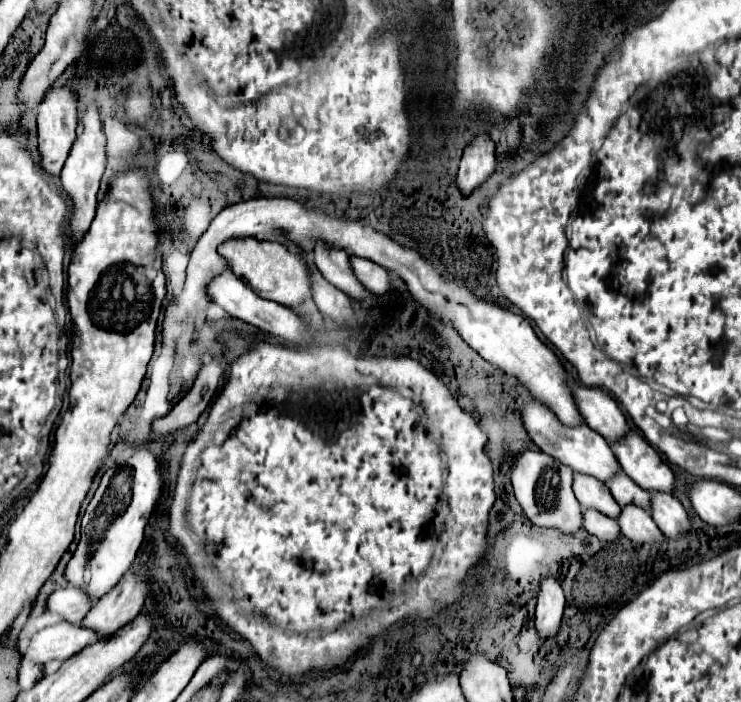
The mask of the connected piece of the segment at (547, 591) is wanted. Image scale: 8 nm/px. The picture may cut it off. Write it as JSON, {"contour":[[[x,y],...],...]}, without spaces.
{"contour":[[[553,576],[543,578],[539,586],[537,612],[535,612],[535,624],[537,624],[539,636],[545,638],[559,630],[563,608],[565,608],[565,594],[561,588],[561,582]]]}

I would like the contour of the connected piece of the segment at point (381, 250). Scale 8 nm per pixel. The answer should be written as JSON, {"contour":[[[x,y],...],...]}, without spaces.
{"contour":[[[253,198],[247,202],[239,202],[233,206],[227,206],[221,210],[213,222],[209,224],[207,232],[199,238],[197,246],[191,252],[191,260],[187,266],[187,280],[183,286],[183,292],[179,298],[175,298],[167,310],[163,320],[163,344],[177,348],[179,340],[197,328],[199,322],[205,322],[207,308],[211,306],[211,300],[207,296],[207,284],[211,278],[219,276],[223,270],[229,268],[229,262],[217,254],[217,248],[231,240],[231,238],[247,238],[253,236],[257,240],[277,240],[285,244],[299,246],[303,252],[313,252],[317,242],[323,242],[331,248],[339,248],[349,252],[357,258],[367,258],[391,272],[395,272],[409,288],[413,300],[427,308],[431,316],[435,316],[441,322],[449,322],[459,336],[477,350],[487,362],[501,368],[505,374],[515,374],[535,398],[541,402],[547,402],[551,410],[555,410],[557,418],[567,424],[581,422],[579,410],[575,410],[575,402],[571,402],[571,390],[567,390],[567,372],[561,366],[559,358],[549,350],[533,332],[529,322],[513,314],[507,308],[501,308],[493,302],[477,298],[463,282],[447,280],[443,278],[435,266],[425,260],[417,250],[405,248],[397,244],[395,240],[387,238],[383,232],[377,232],[365,222],[359,220],[347,220],[337,218],[321,210],[309,210],[301,202],[291,198]]]}

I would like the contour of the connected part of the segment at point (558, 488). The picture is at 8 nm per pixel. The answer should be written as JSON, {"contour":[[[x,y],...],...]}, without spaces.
{"contour":[[[525,450],[513,466],[511,482],[513,482],[517,502],[521,504],[525,516],[533,524],[537,524],[541,528],[557,528],[563,532],[577,532],[583,528],[581,506],[571,490],[573,470],[563,466],[559,460],[555,460],[549,454],[543,454],[539,450]]]}

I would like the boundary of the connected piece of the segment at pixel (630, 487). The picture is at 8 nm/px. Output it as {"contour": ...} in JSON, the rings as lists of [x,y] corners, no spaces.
{"contour":[[[621,470],[613,478],[609,478],[605,484],[611,490],[611,494],[615,496],[615,500],[617,500],[619,506],[637,504],[637,506],[647,508],[649,492],[643,490],[643,488],[639,488],[635,482],[631,482],[631,478],[627,474],[623,474]]]}

